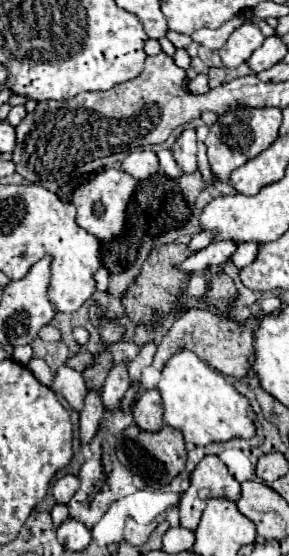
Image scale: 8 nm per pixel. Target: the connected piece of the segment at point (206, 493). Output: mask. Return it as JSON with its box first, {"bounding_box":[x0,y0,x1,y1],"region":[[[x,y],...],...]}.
{"bounding_box":[180,454,240,530],"region":[[[208,454],[192,472],[190,488],[180,496],[180,526],[196,530],[206,502],[216,496],[236,502],[240,498],[240,482],[228,472],[218,456]]]}

